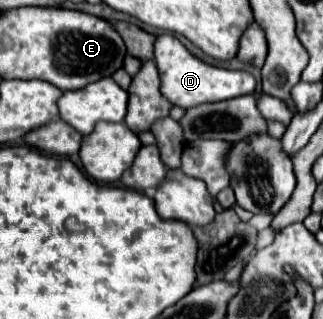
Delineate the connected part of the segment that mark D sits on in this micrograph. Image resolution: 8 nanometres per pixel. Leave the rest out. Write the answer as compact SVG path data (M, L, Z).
M160 35L154 45L154 55L156 55L160 79L162 79L164 97L172 105L178 105L182 109L190 109L190 107L204 105L204 103L226 101L232 97L240 97L244 93L254 93L256 79L252 77L252 73L208 65L202 59L194 57L174 35Z

